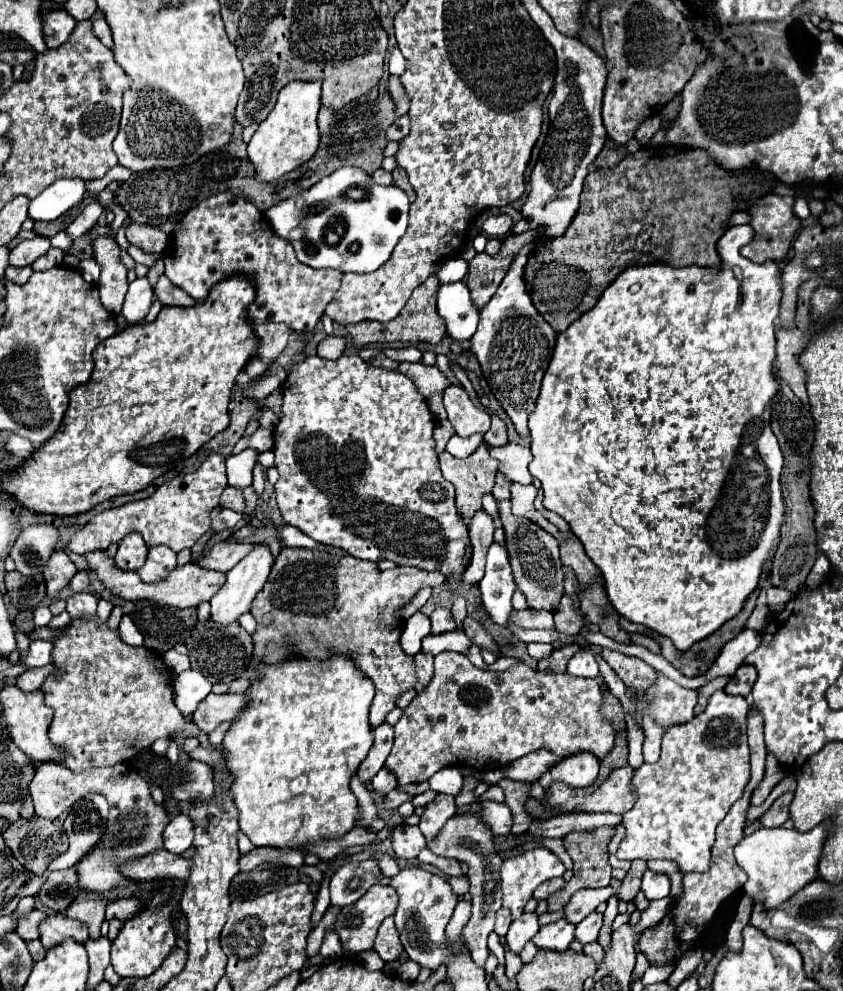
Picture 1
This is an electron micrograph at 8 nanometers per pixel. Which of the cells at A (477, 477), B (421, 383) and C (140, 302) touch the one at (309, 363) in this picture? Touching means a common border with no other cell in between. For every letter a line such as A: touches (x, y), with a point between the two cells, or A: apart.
A: touches (454, 491)
B: touches (412, 382)
C: apart

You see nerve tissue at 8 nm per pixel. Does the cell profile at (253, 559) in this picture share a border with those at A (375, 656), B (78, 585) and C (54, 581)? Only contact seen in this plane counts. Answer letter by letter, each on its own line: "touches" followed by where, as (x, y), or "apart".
A: touches (263, 586)
B: apart
C: apart

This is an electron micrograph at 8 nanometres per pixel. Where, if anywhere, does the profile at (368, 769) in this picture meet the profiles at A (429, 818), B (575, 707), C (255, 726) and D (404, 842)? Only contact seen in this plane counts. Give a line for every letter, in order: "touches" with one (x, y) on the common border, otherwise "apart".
A: apart
B: touches (392, 745)
C: touches (368, 752)
D: apart

